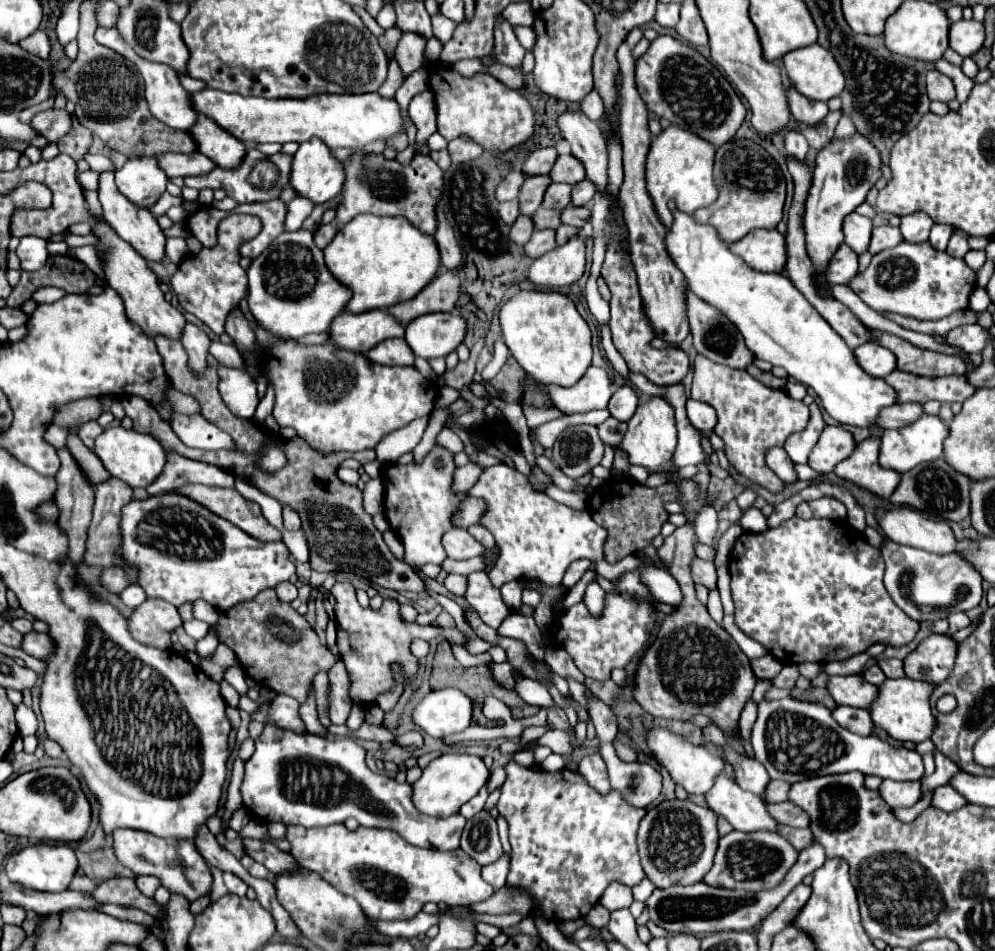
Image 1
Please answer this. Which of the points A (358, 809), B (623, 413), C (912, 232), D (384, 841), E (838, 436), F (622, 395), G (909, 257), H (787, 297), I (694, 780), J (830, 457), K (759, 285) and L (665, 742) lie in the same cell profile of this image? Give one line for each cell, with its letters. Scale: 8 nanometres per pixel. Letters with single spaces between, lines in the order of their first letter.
A
B F
C
D
E J
G
H K
I L

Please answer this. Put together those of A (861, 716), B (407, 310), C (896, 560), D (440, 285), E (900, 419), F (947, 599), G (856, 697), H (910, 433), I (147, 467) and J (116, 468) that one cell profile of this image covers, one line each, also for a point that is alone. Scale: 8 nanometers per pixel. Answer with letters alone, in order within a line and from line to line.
A
B D
C F
E
G
H
I J

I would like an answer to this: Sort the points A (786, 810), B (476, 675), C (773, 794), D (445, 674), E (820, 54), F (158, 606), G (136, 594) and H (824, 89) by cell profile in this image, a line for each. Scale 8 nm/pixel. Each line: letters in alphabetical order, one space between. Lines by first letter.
A
B D
C
E H
F
G

